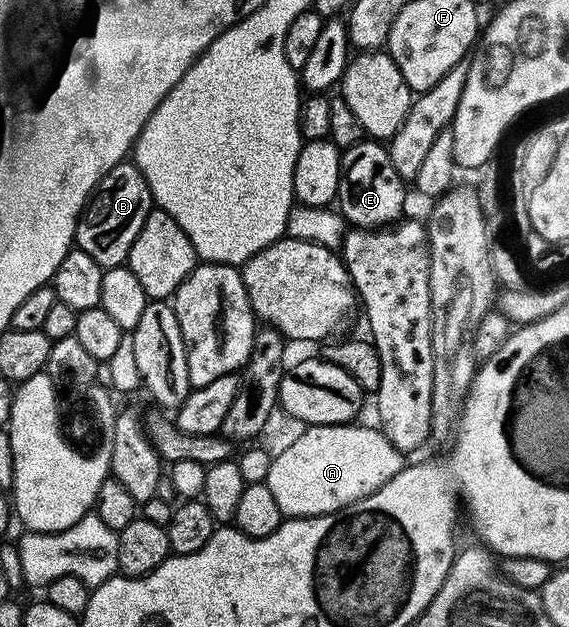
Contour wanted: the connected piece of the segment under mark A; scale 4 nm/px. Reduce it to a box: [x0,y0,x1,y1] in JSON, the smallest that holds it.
[264,426,402,519]

